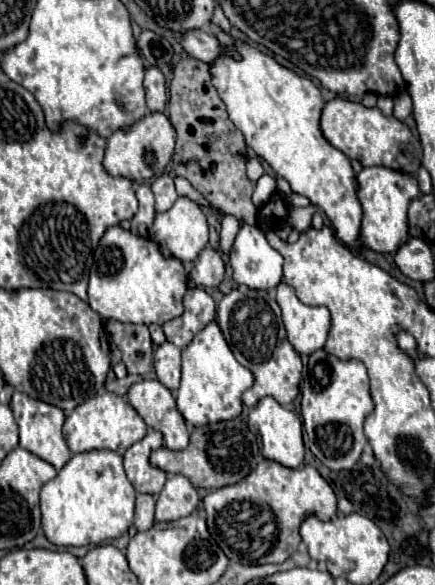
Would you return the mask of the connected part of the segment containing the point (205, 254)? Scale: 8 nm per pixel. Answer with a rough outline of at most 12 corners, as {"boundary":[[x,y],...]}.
{"boundary":[[206,247],[194,261],[188,287],[218,287],[220,251]]}

